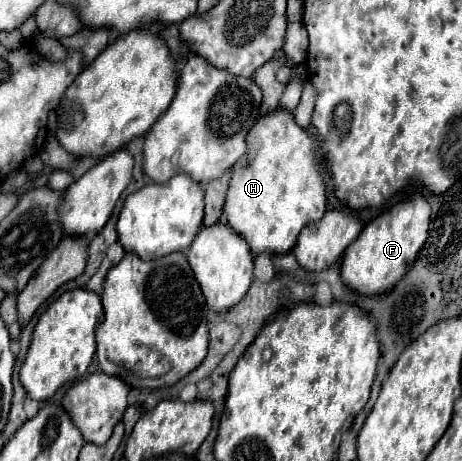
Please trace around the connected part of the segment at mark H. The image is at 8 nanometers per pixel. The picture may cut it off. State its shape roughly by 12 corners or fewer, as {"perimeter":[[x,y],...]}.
{"perimeter":[[285,108],[249,130],[223,212],[253,254],[325,214],[317,138]]}

